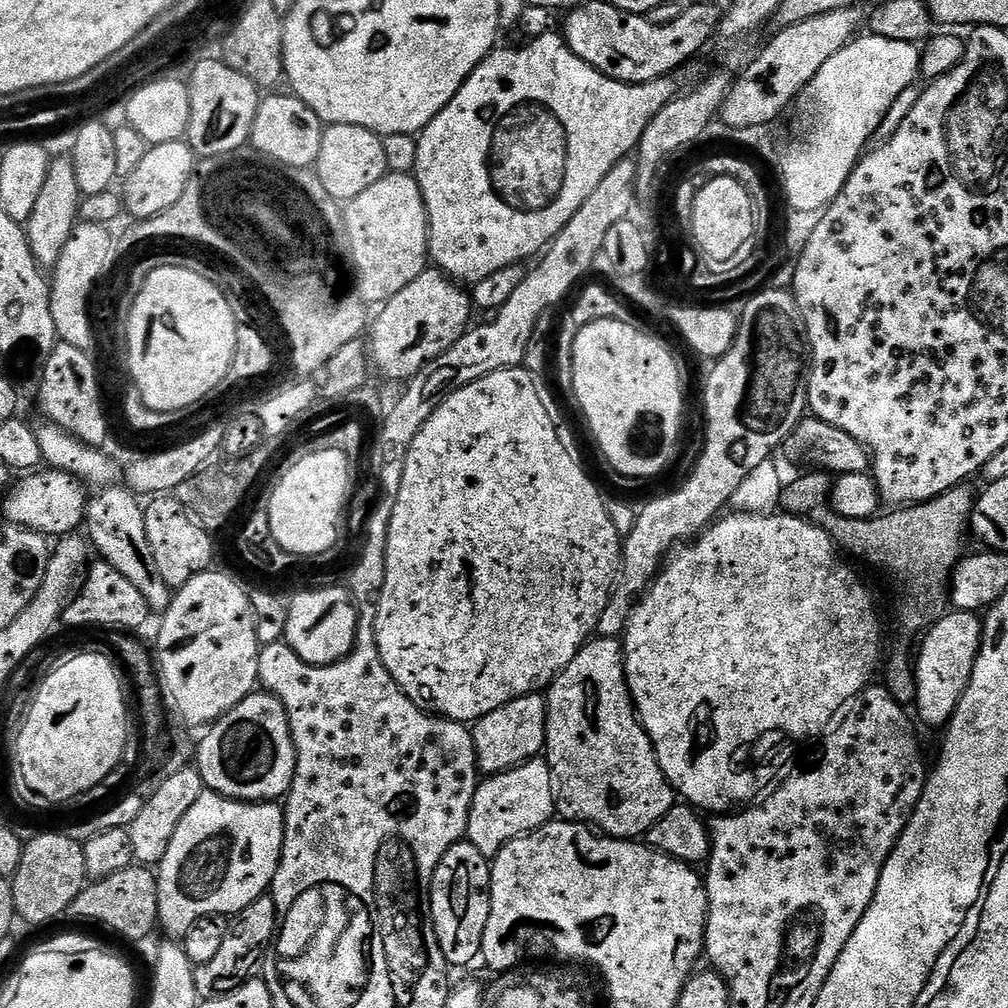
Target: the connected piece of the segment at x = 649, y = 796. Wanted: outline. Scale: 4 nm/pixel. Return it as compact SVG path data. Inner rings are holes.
M592 638L580 649L580 653L572 659L570 666L561 670L559 676L552 681L546 692L548 701L548 725L546 726L546 759L552 767L554 787L556 789L556 812L563 819L573 822L583 822L595 826L601 833L615 836L618 840L631 840L643 837L658 821L677 803L678 796L672 783L662 774L662 766L658 766L658 758L646 730L640 724L640 717L636 714L636 705L628 693L628 679L624 673L624 650L621 641L616 638Z

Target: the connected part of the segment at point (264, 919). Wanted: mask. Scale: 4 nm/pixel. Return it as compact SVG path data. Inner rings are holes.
M271 895L259 896L254 902L250 902L250 906L235 913L228 921L226 939L223 940L218 954L214 954L210 962L195 965L197 993L209 997L229 992L237 984L249 979L255 973L252 971L255 970L256 963L258 968L261 961L265 959L273 943L277 927L278 917Z

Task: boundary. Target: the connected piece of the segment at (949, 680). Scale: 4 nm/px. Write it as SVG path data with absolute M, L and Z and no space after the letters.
M949 610L944 617L931 625L919 641L920 653L914 656L916 673L916 702L914 711L924 724L943 729L956 713L958 702L972 677L976 656L980 653L980 639L984 625L976 612Z

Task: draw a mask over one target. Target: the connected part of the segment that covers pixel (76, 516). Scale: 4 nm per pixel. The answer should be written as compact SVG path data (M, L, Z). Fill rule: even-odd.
M51 466L43 470L32 470L20 481L13 483L8 491L3 493L4 512L3 519L21 524L27 528L33 528L35 532L43 532L45 537L63 538L75 533L76 528L85 523L86 520L86 495L84 488L79 484L73 473L63 471ZM77 480L77 481L76 481Z

